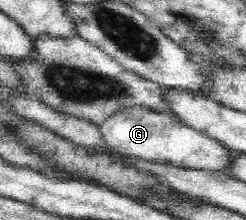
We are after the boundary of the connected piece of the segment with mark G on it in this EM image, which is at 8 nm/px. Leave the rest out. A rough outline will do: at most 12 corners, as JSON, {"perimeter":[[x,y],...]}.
{"perimeter":[[123,108],[100,126],[121,156],[225,173],[224,146],[171,114]]}

